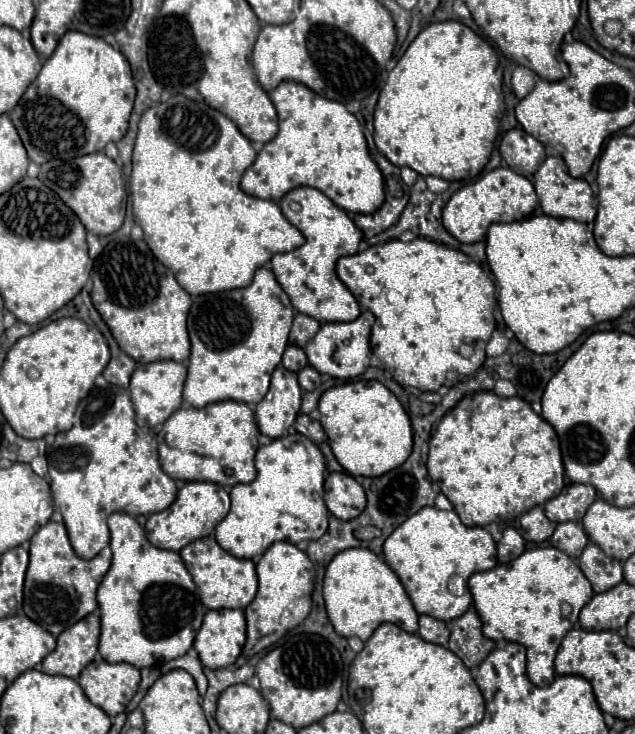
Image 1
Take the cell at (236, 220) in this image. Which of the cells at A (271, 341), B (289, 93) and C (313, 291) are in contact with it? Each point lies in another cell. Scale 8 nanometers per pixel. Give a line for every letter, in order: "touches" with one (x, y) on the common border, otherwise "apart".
A: touches (232, 289)
B: touches (248, 193)
C: touches (291, 225)

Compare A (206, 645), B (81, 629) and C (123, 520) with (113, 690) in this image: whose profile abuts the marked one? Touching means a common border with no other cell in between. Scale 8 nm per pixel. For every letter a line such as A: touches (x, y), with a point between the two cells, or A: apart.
A: apart
B: touches (85, 666)
C: touches (118, 662)

